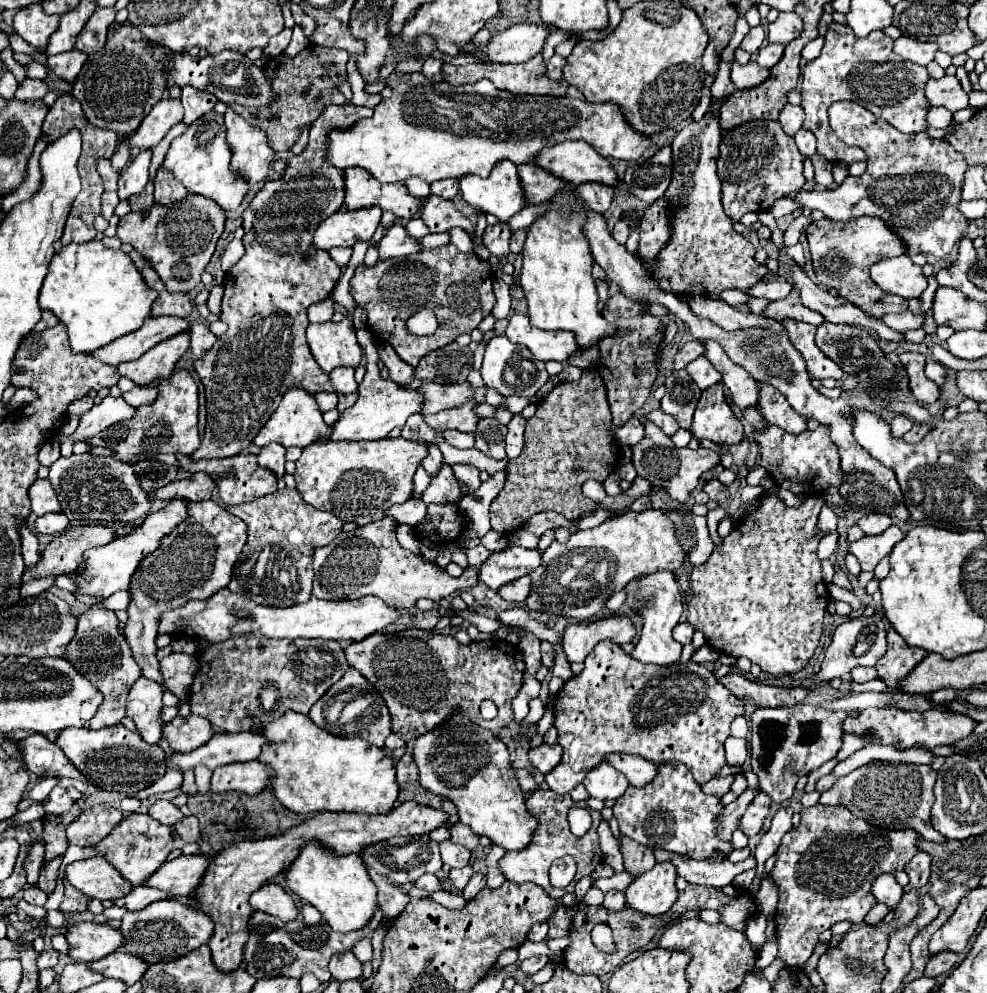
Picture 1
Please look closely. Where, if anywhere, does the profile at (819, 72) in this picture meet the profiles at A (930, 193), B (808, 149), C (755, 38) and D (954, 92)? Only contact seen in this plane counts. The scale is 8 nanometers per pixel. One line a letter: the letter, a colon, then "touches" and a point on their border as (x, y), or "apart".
A: touches (873, 115)
B: touches (813, 135)
C: apart
D: touches (925, 94)

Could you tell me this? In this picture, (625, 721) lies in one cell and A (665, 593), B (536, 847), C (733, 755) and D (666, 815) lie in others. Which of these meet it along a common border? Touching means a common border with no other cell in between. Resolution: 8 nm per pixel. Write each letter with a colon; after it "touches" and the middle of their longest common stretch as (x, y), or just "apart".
A: touches (651, 662)
B: touches (558, 793)
C: touches (724, 748)
D: touches (685, 765)

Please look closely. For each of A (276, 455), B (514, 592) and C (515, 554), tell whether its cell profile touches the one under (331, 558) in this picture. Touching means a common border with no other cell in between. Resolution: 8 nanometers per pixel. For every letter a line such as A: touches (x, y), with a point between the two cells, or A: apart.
A: apart
B: apart
C: touches (478, 573)

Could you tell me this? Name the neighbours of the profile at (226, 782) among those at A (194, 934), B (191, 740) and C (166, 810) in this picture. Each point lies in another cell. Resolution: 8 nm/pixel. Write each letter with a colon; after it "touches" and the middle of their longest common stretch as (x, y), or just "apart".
A: apart
B: apart
C: apart

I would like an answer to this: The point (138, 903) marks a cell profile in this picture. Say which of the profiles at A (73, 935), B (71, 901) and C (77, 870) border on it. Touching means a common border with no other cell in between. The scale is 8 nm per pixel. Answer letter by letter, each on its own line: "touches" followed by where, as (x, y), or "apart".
A: apart
B: apart
C: touches (123, 894)

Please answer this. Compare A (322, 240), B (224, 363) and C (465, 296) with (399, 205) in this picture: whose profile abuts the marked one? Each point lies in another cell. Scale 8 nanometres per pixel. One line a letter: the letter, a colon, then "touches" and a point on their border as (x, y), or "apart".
A: touches (366, 207)
B: touches (344, 185)
C: apart

